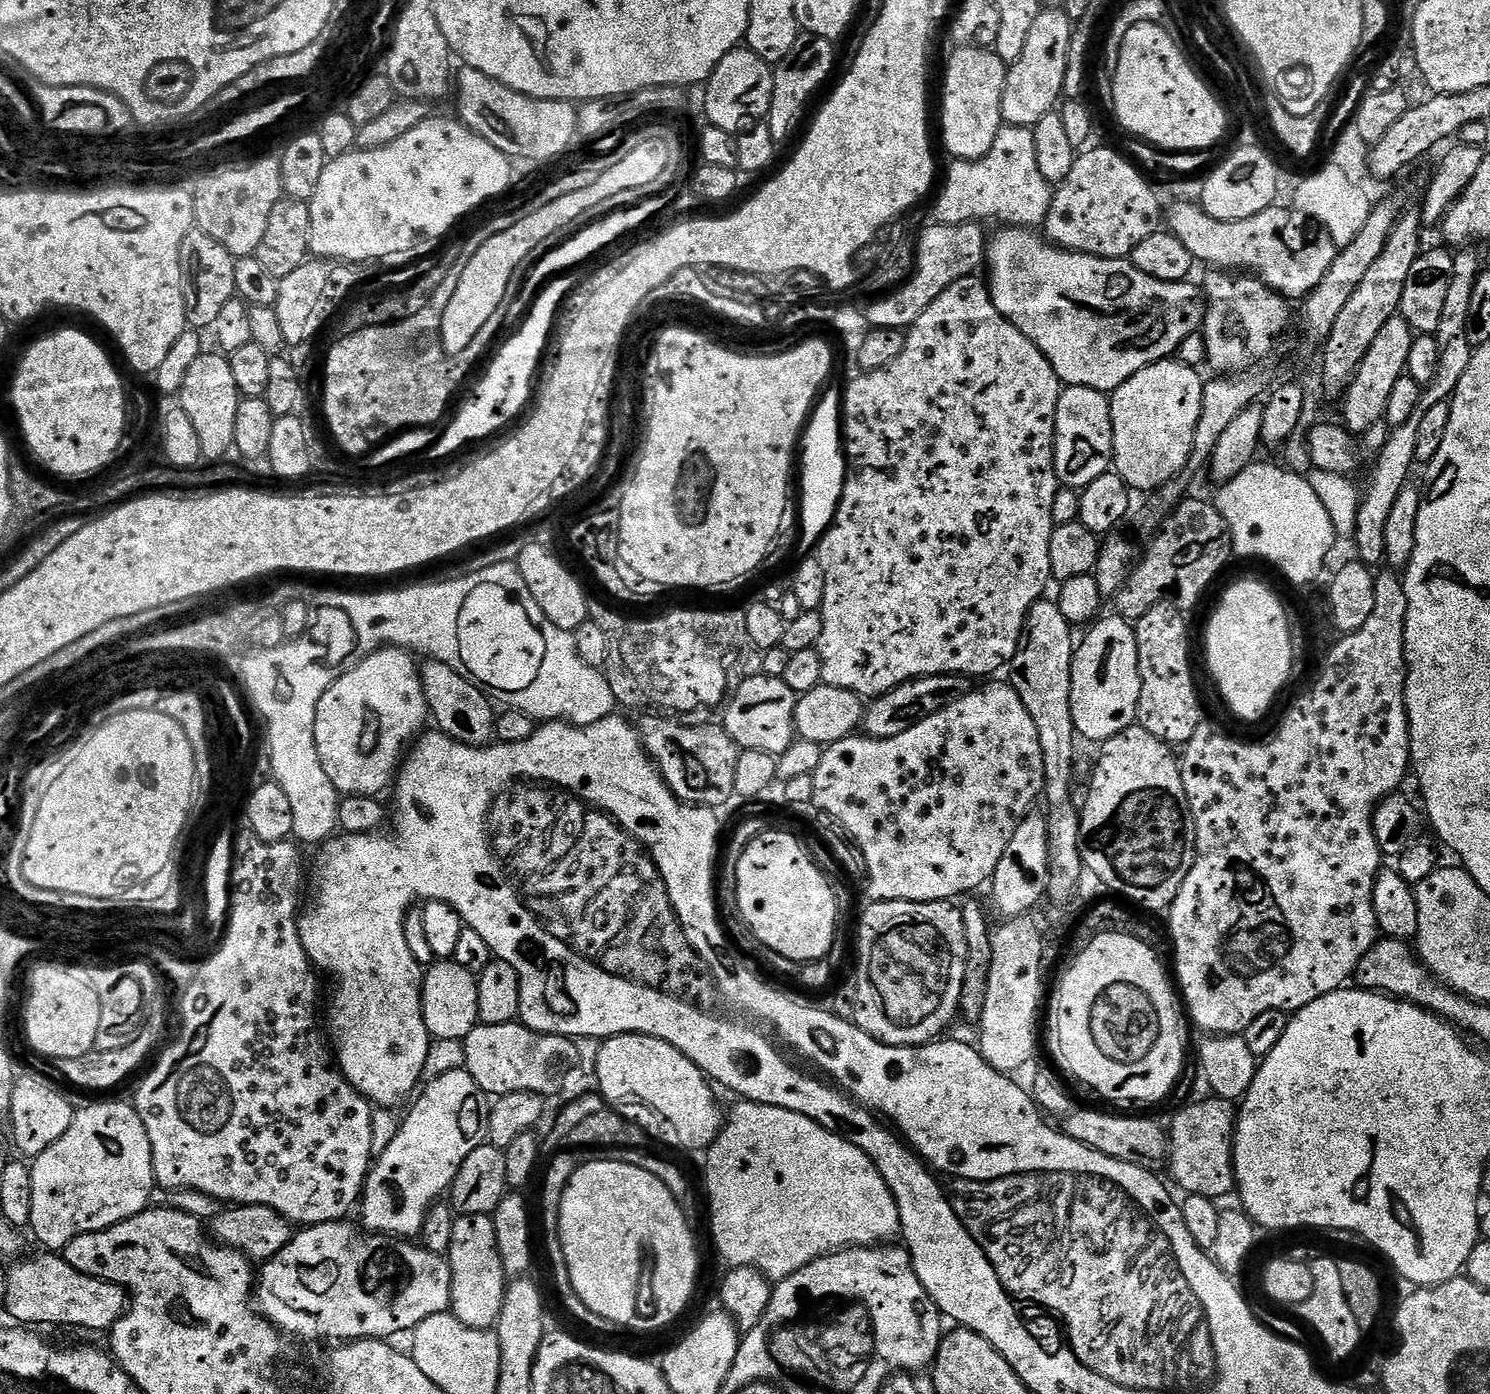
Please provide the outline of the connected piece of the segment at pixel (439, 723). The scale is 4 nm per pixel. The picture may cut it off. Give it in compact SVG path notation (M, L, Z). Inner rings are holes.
M431 658L425 659L419 669L422 690L426 694L428 710L434 724L436 720L435 727L452 740L471 748L482 748L493 743L497 713L492 712L493 701L485 696L482 689L472 680L462 678L462 674L450 670L450 666Z

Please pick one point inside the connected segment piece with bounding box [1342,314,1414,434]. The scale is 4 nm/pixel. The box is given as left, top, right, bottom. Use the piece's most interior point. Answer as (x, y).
(1364, 399)

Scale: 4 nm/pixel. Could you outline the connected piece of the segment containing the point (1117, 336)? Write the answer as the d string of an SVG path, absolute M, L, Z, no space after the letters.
M1004 226L1000 229L1002 229L1001 232L993 240L991 237L986 244L986 272L988 268L986 283L988 291L992 294L994 306L998 314L1005 316L1015 328L1022 330L1022 334L1026 334L1026 338L1030 338L1030 342L1034 342L1034 346L1038 346L1038 350L1048 359L1050 366L1054 366L1058 378L1065 385L1086 386L1111 394L1118 386L1125 384L1131 376L1138 374L1138 370L1157 364L1159 360L1169 359L1178 350L1186 334L1201 331L1206 300L1201 289L1197 285L1195 288L1192 282L1162 282L1158 278L1150 278L1150 274L1142 274L1142 270L1135 268L1131 259L1128 258L1111 260L1105 256L1091 256L1085 252L1070 252L1066 248L1058 248L1055 244L1046 242L1045 237L1031 227Z

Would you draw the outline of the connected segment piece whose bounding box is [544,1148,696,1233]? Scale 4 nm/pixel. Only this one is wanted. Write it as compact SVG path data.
M598 1148L595 1150L561 1150L551 1157L548 1164L548 1173L544 1176L544 1228L548 1232L555 1233L560 1223L560 1203L564 1197L566 1186L570 1178L578 1171L583 1164L598 1162L599 1160L613 1160L614 1162L626 1162L630 1166L638 1166L638 1170L646 1170L646 1174L654 1174L658 1182L670 1190L670 1194L680 1204L681 1210L686 1214L692 1214L696 1208L696 1200L692 1197L692 1188L688 1185L688 1180L672 1164L667 1164L664 1160L659 1160L656 1156L647 1156L647 1151L635 1148Z

